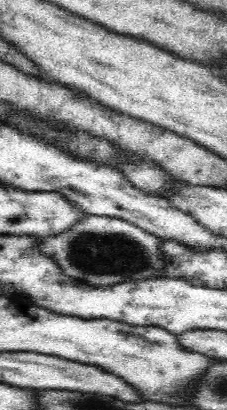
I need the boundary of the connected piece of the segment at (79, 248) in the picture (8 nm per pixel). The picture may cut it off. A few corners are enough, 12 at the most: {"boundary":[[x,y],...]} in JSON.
{"boundary":[[89,215],[40,238],[67,276],[91,286],[156,278],[160,239]]}

